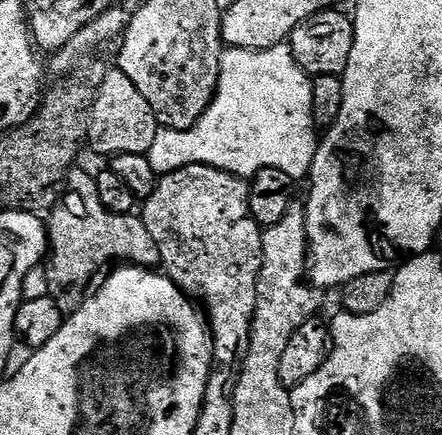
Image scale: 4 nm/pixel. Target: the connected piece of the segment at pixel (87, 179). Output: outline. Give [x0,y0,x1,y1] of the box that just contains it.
[46,169,160,316]

